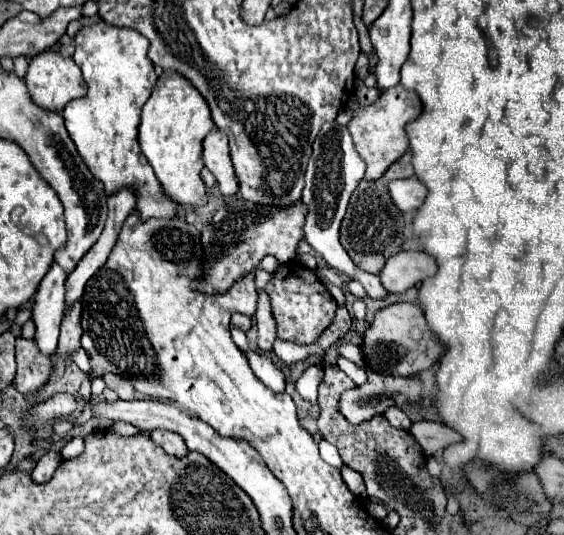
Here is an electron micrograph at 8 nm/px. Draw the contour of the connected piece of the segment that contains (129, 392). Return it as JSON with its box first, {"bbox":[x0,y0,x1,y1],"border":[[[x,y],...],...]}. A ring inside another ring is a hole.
{"bbox":[102,374,134,400],"border":[[[104,374],[102,380],[106,382],[108,388],[112,388],[118,394],[118,398],[122,398],[122,400],[132,400],[134,398],[134,388],[132,388],[132,384],[128,380],[124,380],[124,378],[116,376],[116,374]]]}

